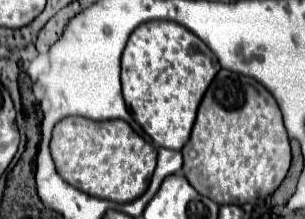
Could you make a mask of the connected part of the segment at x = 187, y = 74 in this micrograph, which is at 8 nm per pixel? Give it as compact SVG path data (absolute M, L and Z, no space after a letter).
M173 21L143 23L131 33L121 57L125 105L157 147L179 151L191 135L203 93L219 69L211 49L185 27Z

